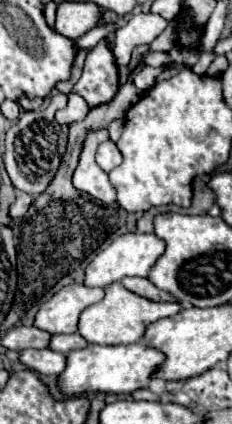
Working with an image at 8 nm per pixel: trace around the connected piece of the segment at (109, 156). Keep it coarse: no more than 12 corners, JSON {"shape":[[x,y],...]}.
{"shape":[[114,141],[100,143],[98,163],[106,173],[122,163]]}

